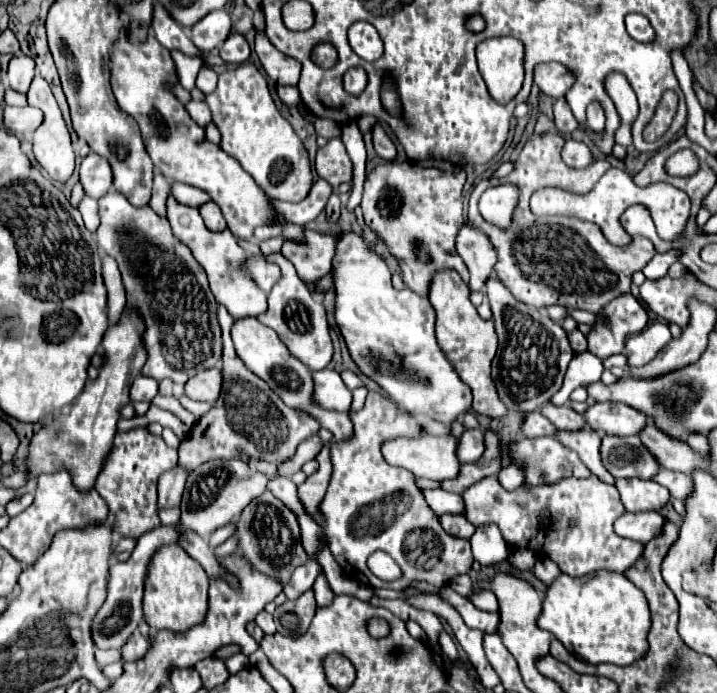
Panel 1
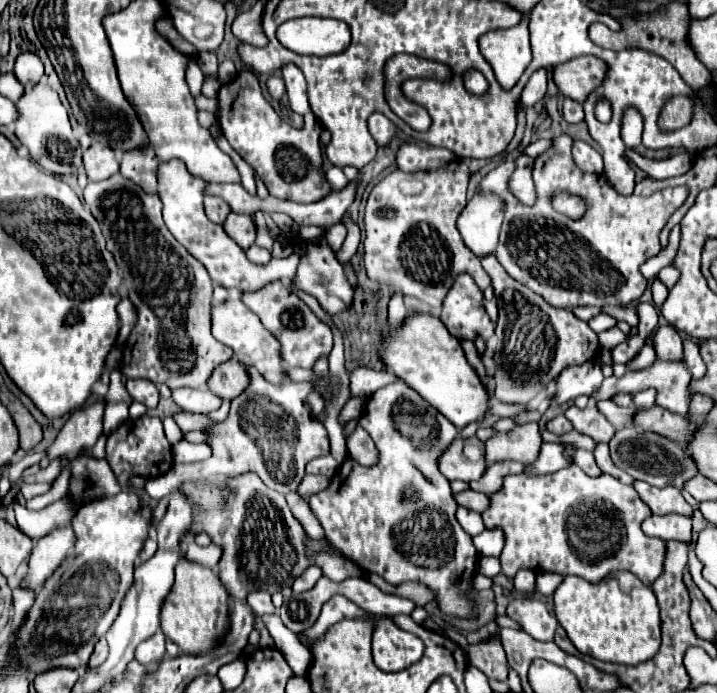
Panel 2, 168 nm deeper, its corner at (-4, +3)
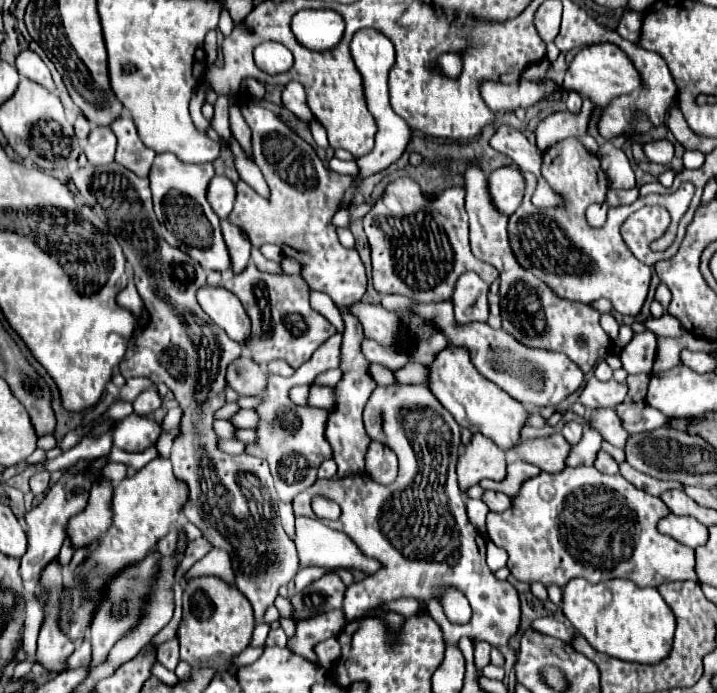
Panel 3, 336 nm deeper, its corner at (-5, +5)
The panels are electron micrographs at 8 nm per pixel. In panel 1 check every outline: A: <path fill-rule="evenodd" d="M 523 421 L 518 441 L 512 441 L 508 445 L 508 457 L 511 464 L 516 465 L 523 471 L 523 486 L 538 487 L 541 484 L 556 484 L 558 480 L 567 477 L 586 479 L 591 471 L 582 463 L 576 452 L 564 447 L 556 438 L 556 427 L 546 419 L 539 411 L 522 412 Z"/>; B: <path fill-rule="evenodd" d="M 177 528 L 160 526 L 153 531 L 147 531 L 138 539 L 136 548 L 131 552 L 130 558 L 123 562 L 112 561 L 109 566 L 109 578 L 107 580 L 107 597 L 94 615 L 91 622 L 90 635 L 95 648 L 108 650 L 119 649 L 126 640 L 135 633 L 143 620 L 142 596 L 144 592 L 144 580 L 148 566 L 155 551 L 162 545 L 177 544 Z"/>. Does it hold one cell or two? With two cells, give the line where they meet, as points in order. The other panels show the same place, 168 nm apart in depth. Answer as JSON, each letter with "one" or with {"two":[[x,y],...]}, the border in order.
{"A":{"two":[[520,435],[529,437],[554,436]]},"B":"one"}

